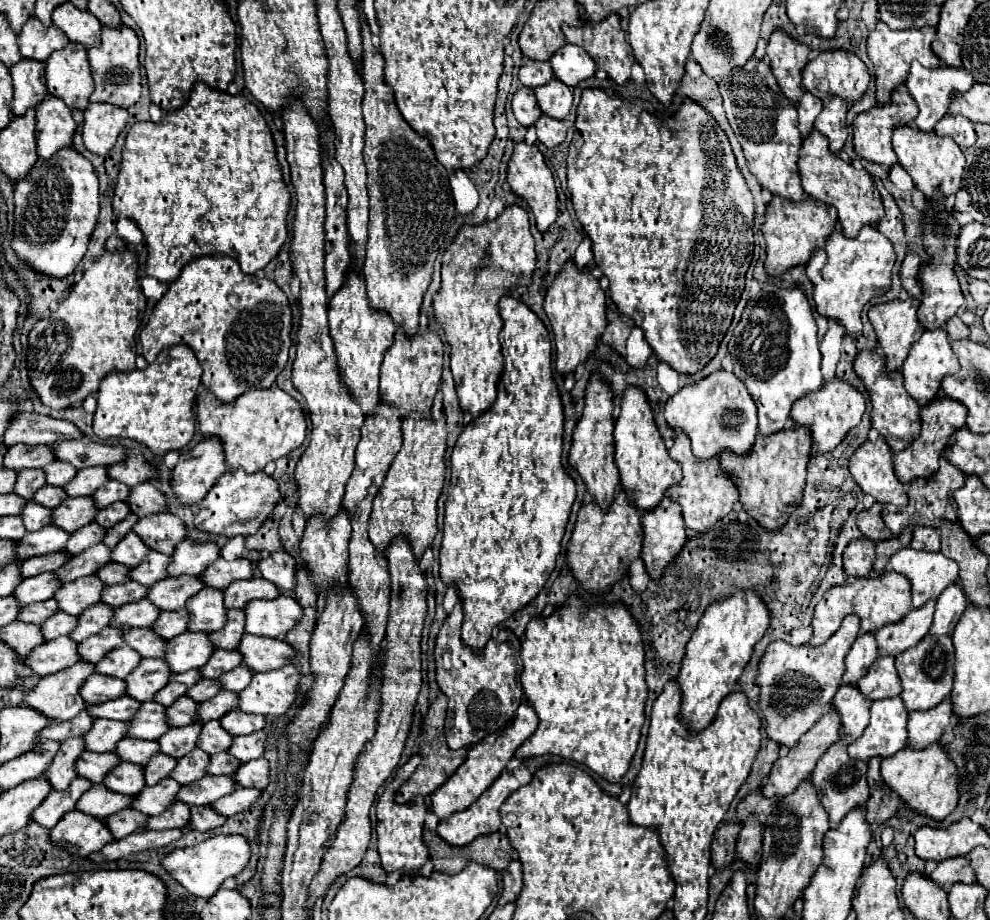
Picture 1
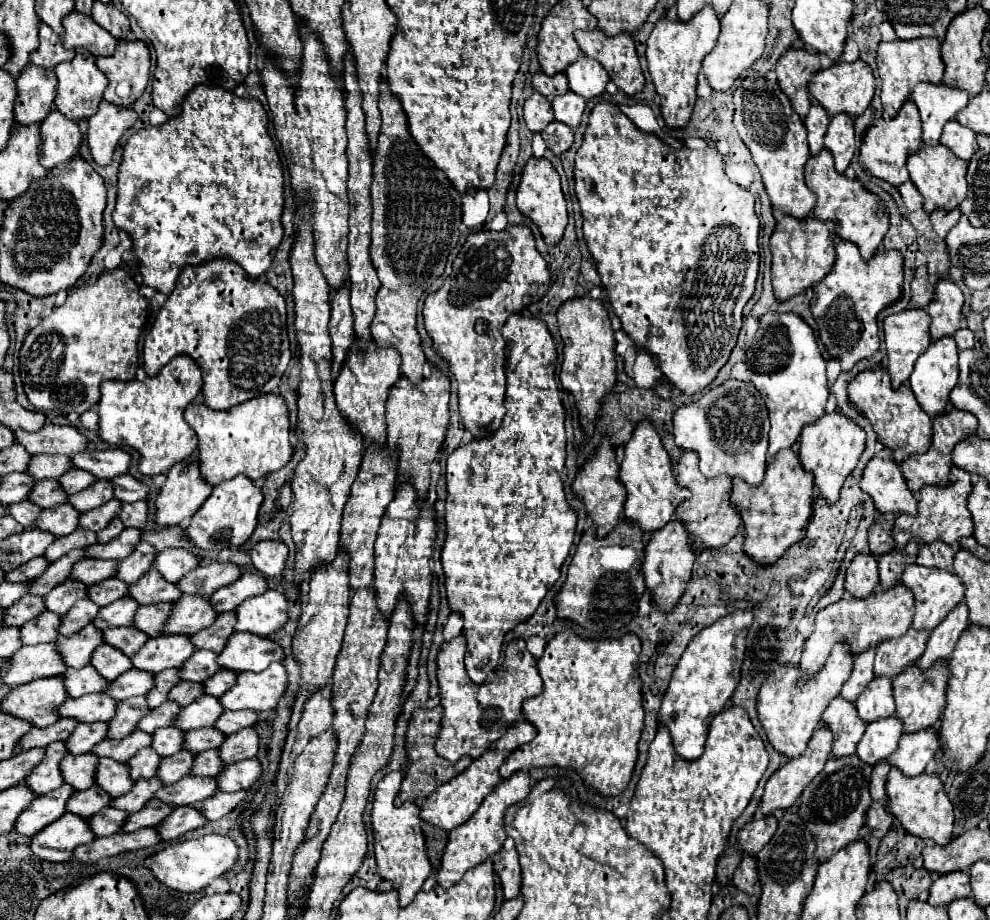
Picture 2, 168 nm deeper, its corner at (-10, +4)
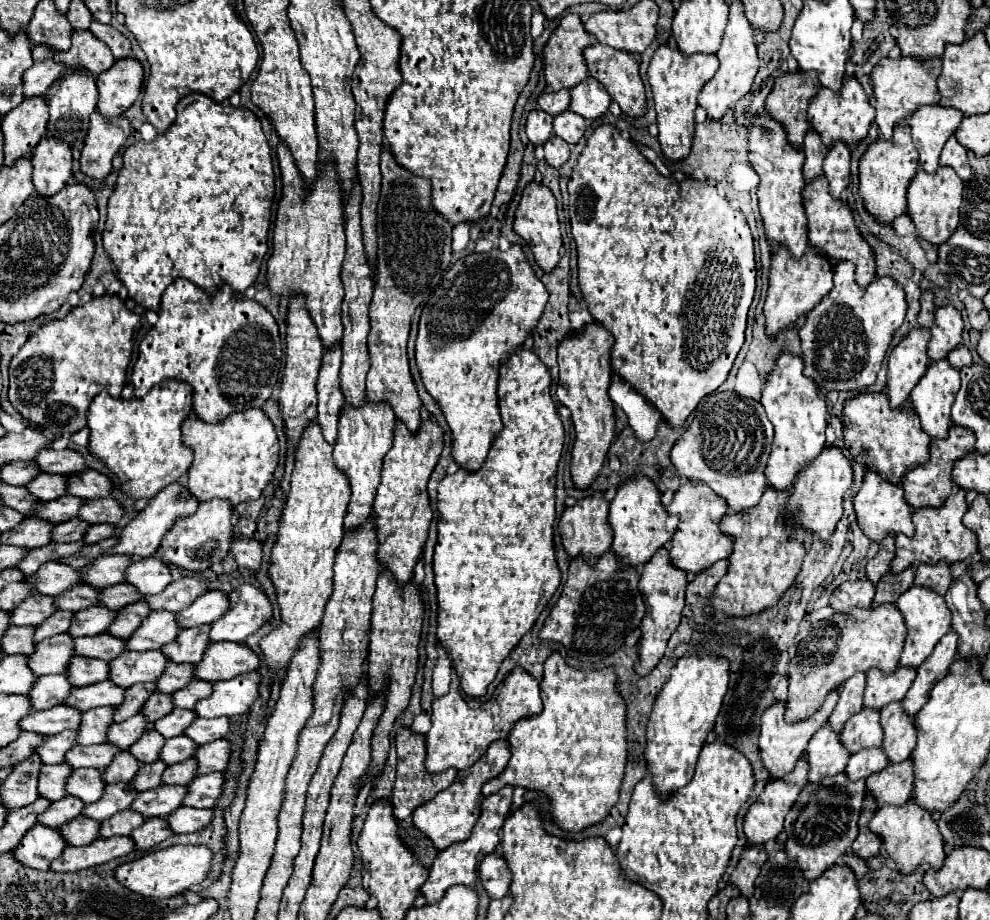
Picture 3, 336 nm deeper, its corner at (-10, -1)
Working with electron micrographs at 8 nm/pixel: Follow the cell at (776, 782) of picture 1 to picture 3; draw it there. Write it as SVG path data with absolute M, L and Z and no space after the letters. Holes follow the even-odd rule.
M805 756L799 758L799 762L795 764L795 768L783 776L783 778L777 778L777 780L771 780L767 782L765 790L759 794L759 798L749 806L747 814L745 814L745 824L743 824L743 830L745 830L745 836L749 842L753 844L763 844L767 840L773 840L777 838L777 834L783 830L783 822L785 822L785 816L789 814L791 806L795 804L799 792L803 790L803 786L807 784L807 776L809 776L809 762Z

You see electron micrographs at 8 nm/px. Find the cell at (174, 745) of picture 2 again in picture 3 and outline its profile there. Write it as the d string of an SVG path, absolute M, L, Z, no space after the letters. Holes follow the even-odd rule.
M151 728L151 732L145 732L143 738L139 738L135 744L129 746L129 752L133 752L133 756L139 756L141 762L153 762L159 758L163 744L165 738Z

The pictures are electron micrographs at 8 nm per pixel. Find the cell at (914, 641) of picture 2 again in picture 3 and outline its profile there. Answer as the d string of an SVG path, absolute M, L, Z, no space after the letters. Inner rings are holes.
M897 666L893 672L883 672L877 668L867 670L865 688L865 708L883 708L893 700L903 700L917 670L909 666Z

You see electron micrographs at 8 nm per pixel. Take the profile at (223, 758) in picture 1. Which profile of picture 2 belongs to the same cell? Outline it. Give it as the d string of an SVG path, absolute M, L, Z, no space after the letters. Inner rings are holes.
M209 749L203 753L197 753L193 759L193 775L201 777L215 777L223 769L223 763L219 759L217 749Z

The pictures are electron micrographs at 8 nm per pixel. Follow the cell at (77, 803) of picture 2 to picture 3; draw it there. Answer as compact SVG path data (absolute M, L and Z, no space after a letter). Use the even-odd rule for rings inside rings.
M65 796L63 800L57 800L49 806L49 812L41 814L39 824L45 824L49 828L61 828L63 824L67 824L69 820L81 816L85 808L83 800L77 800L75 796Z

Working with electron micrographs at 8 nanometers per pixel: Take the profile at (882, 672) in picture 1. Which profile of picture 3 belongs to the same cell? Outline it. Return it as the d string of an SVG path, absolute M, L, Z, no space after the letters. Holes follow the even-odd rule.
M863 708L845 722L841 740L849 748L849 752L855 754L861 748L881 746L883 734L885 732L881 726L881 712L875 708Z

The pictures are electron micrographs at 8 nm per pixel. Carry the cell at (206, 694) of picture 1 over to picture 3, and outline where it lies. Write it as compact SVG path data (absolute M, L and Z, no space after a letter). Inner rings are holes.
M155 692L153 696L151 696L151 700L147 700L145 702L145 708L141 710L147 718L149 718L149 722L157 722L159 718L163 718L163 716L167 716L169 712L173 712L173 696L171 694L163 694L163 692Z

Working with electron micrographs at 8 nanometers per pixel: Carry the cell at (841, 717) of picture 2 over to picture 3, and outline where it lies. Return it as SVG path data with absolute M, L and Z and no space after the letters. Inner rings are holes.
M827 722L821 730L813 734L807 746L807 760L811 764L809 782L817 782L825 776L835 776L837 772L843 772L849 758L851 754L841 742L841 734L835 732Z

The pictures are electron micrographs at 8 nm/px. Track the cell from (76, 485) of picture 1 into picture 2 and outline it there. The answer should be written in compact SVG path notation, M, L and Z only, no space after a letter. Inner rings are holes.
M69 469L69 471L65 471L65 475L61 475L61 479L59 479L57 483L63 487L63 491L65 491L67 495L73 495L73 493L79 493L79 491L87 489L87 487L93 485L95 481L97 481L97 479L95 479L91 473L87 473L87 471Z

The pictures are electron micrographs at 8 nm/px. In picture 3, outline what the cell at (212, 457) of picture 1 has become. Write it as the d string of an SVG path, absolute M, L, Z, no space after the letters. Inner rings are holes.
M173 482L173 484L165 486L161 492L157 492L157 496L151 500L151 504L135 520L131 520L123 528L123 532L119 536L119 544L113 546L111 552L115 552L115 554L131 554L131 556L139 556L139 558L151 556L161 546L163 536L175 526L175 522L181 520L181 518L191 516L197 510L197 506L199 506L197 498L185 486L181 486L179 482Z

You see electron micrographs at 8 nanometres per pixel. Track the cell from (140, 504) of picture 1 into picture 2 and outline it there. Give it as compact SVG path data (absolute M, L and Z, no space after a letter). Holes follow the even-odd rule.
M129 473L119 475L117 479L111 479L111 483L113 483L113 495L121 503L133 503L139 499L147 499L147 487L139 483L137 479L133 479Z

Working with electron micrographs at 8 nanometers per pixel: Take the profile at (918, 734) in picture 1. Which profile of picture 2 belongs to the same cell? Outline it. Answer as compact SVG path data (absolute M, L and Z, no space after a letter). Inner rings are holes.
M923 729L913 735L903 735L897 751L889 755L887 763L899 769L905 777L921 775L925 765L935 757L935 751L939 747L937 737L939 735L935 729Z

